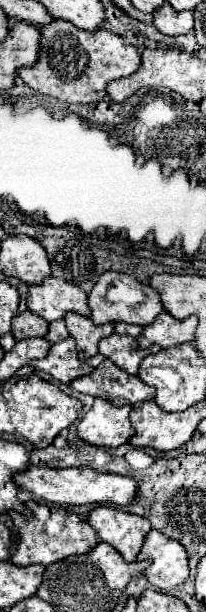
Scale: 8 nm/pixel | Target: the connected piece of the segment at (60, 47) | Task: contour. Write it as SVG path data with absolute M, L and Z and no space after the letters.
M53 20L49 26L41 28L41 54L35 66L29 68L19 68L19 78L33 90L53 96L57 100L69 102L69 104L93 104L93 102L101 102L107 96L105 86L111 80L117 78L125 78L131 76L133 72L137 72L137 68L141 66L141 56L137 52L135 46L125 44L125 40L113 32L107 30L99 30L95 34L91 32L83 32L81 28L71 26L65 20Z

